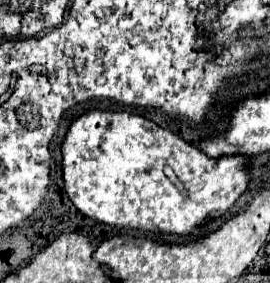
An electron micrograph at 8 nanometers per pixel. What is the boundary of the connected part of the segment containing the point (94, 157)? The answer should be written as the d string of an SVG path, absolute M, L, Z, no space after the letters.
M93 109L79 115L65 133L61 155L65 193L83 215L107 225L133 227L151 233L191 233L205 221L221 217L247 189L249 183L245 157L207 157L203 151L183 141L169 129L163 129L145 117L127 111Z

